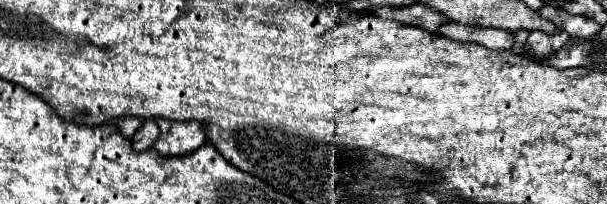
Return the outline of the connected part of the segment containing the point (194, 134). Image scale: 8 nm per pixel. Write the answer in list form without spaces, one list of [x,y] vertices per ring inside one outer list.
[[[159,118],[159,138],[153,150],[161,156],[185,156],[205,142],[205,130],[197,122],[169,122]]]

